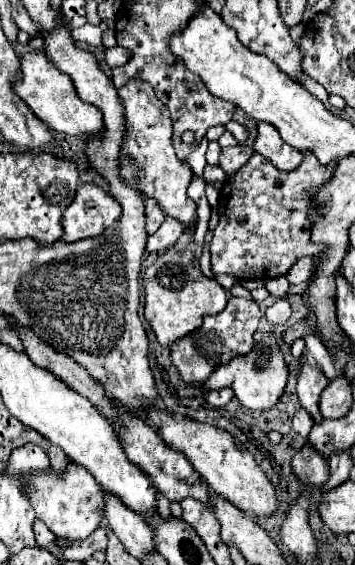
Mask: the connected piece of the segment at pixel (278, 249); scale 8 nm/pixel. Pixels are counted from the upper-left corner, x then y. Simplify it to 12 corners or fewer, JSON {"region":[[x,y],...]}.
{"region":[[261,154],[227,178],[211,270],[285,276],[325,252],[307,218],[337,162],[283,172]]}

